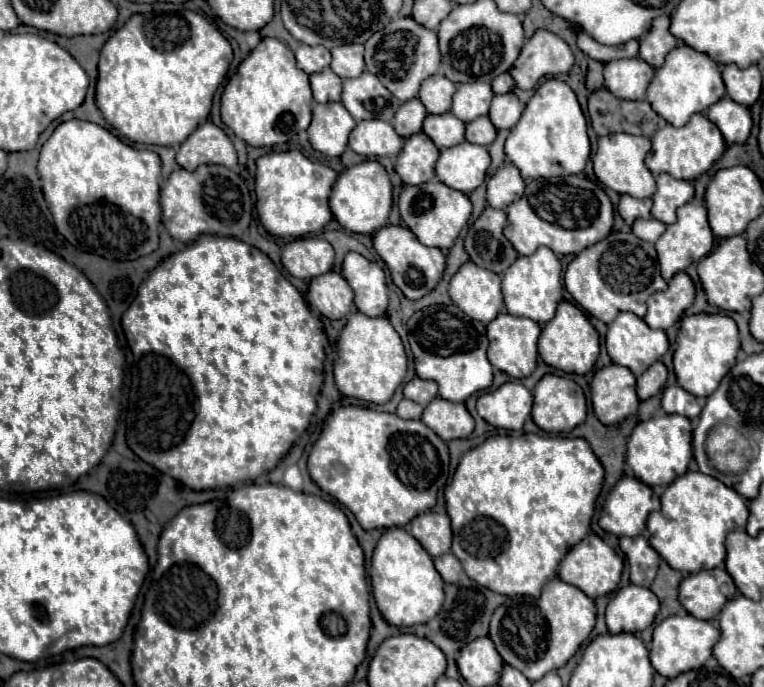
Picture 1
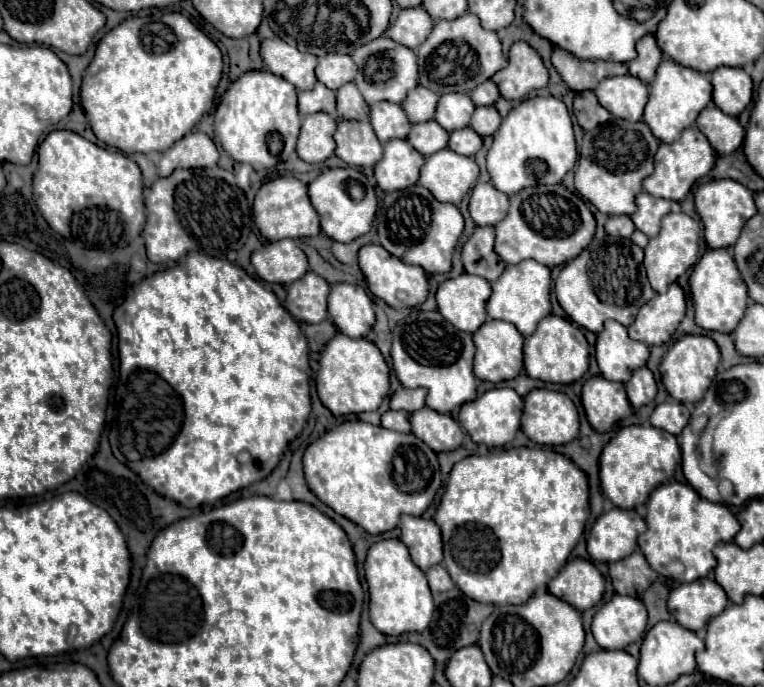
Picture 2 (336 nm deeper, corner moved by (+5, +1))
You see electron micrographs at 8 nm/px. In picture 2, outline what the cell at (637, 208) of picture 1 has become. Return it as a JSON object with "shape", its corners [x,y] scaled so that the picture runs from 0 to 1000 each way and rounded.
{"shape":[[[808,313],[808,316],[797,316],[792,325],[792,336],[797,342],[810,342],[810,345],[823,345],[831,336],[831,328],[826,322],[826,316],[821,313]]]}

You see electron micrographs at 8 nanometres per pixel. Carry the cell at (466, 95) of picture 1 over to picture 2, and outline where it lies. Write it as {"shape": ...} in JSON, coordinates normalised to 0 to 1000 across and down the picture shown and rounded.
{"shape":[[[582,135],[577,138],[569,162],[569,176],[582,191],[598,191],[614,182],[622,153],[611,135]]]}

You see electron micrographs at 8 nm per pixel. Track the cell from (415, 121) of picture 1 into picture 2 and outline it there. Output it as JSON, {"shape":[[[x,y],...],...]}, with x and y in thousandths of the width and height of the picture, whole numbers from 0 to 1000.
{"shape":[[[507,147],[486,156],[486,182],[499,208],[507,208],[509,202],[530,202],[538,188],[538,179],[530,170],[525,153],[514,153]]]}

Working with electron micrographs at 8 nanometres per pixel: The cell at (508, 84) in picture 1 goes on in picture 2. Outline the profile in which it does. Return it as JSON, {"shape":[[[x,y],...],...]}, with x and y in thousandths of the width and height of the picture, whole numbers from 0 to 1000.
{"shape":[[[635,118],[624,130],[619,130],[614,141],[622,153],[645,153],[653,144],[653,130],[645,118]]]}

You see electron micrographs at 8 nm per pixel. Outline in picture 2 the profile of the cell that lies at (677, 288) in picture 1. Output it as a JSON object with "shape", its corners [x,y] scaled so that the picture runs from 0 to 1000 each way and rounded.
{"shape":[[[878,412],[873,426],[857,429],[844,441],[829,473],[821,476],[823,491],[849,505],[873,499],[897,461],[897,429],[886,412]]]}

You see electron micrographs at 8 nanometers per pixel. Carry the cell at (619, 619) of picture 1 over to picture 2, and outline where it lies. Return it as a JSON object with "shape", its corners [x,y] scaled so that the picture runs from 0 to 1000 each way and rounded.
{"shape":[[[805,866],[776,898],[774,918],[787,945],[821,945],[847,913],[847,886],[834,869]]]}

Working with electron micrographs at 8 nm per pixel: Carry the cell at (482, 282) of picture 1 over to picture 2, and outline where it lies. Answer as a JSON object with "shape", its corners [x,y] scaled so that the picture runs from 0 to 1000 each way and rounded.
{"shape":[[[606,397],[596,406],[585,406],[572,421],[572,453],[598,479],[622,485],[637,464],[637,435],[643,432],[643,415],[632,403]]]}

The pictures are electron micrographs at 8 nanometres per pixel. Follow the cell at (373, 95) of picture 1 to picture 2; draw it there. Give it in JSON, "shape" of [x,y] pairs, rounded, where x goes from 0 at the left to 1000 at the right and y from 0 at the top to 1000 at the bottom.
{"shape":[[[452,121],[446,130],[441,130],[441,162],[446,173],[483,176],[483,153],[473,141],[465,121]]]}

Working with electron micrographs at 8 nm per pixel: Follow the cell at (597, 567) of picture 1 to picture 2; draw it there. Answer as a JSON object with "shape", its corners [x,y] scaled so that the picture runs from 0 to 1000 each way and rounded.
{"shape":[[[745,814],[745,820],[719,846],[719,863],[742,875],[755,889],[779,884],[792,860],[792,843],[774,817]]]}

